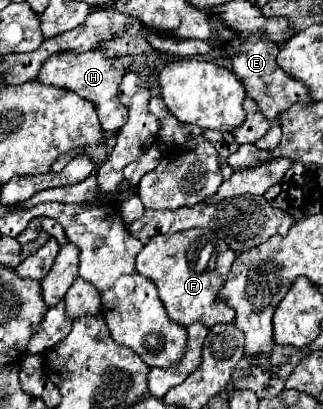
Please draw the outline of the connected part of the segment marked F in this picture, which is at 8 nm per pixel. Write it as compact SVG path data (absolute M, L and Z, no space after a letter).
M189 229L175 235L153 235L137 255L137 271L157 285L159 299L175 323L183 327L191 323L213 327L217 323L233 323L235 319L235 311L219 297L219 289L235 259L235 251L213 231Z

